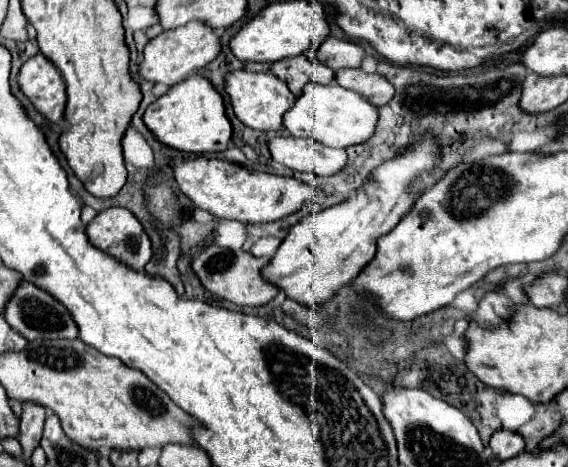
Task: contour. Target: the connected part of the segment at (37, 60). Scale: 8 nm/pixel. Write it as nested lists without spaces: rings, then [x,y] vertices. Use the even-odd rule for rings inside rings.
[[[36,54],[20,68],[18,86],[20,92],[46,120],[54,124],[64,124],[66,86],[60,72],[46,56]]]

